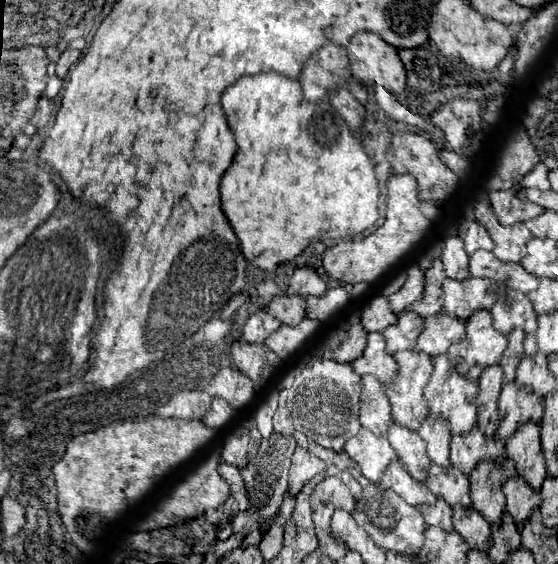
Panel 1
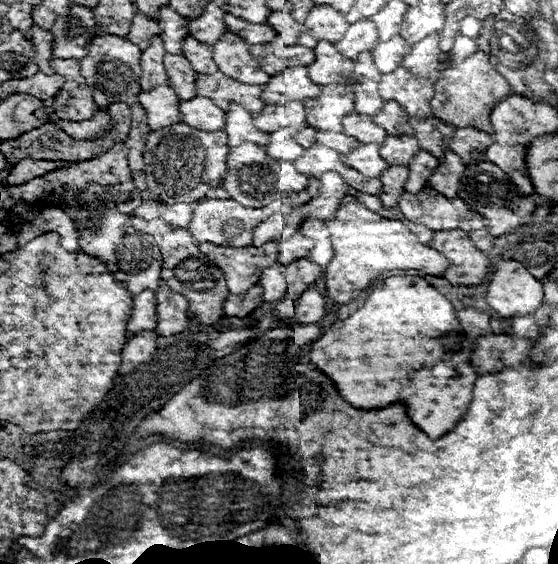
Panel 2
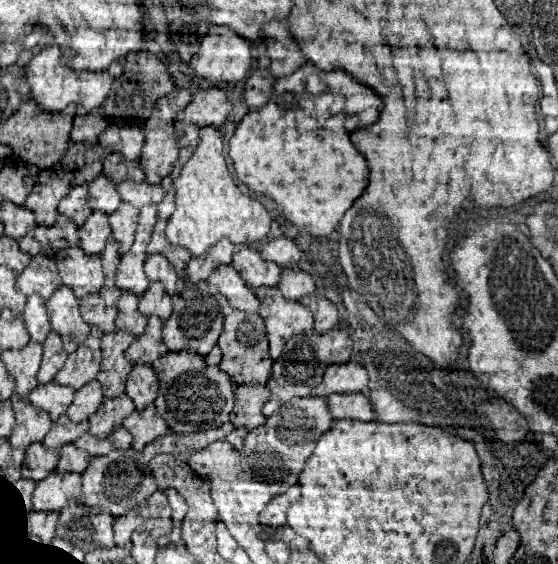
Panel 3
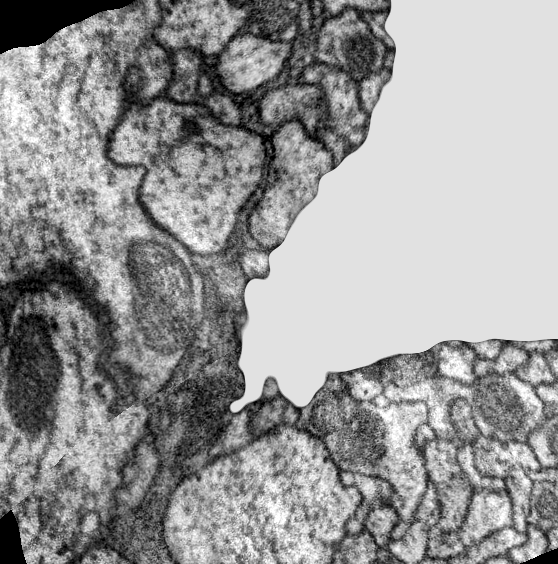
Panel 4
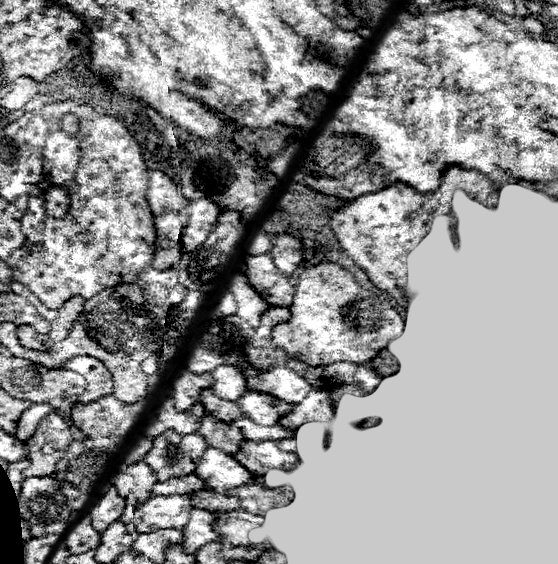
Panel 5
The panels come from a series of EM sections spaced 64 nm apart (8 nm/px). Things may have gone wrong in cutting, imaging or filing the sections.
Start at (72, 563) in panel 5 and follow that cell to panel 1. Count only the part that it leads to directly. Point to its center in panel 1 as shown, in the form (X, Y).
(506, 539)

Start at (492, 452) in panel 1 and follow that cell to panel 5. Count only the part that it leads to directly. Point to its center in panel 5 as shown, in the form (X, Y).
(137, 483)

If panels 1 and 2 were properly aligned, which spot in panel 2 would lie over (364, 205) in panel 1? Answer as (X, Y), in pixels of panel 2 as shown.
(404, 289)

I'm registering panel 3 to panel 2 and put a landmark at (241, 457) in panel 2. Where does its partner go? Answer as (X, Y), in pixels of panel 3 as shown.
(473, 283)

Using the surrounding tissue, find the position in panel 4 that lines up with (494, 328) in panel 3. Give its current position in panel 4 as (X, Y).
(74, 409)

